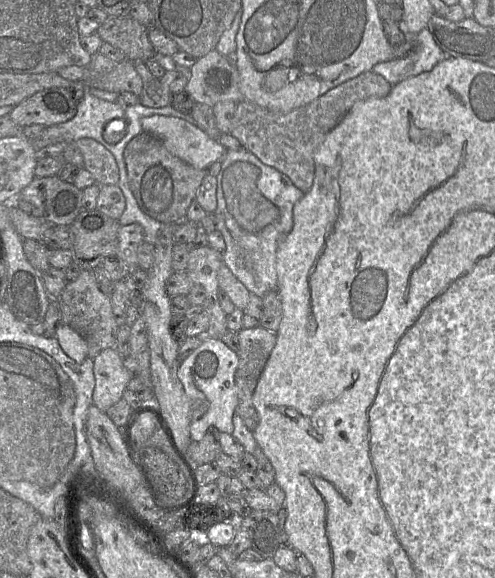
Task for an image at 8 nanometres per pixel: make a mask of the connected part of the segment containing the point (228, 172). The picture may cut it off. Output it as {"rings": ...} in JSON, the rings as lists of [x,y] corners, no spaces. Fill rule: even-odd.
{"rings":[[[246,149],[227,150],[221,159],[221,169],[217,179],[217,207],[214,212],[217,230],[223,235],[226,245],[223,263],[250,293],[263,297],[270,291],[277,291],[276,252],[280,240],[293,227],[293,207],[303,196],[290,179],[275,168],[262,163]]]}

